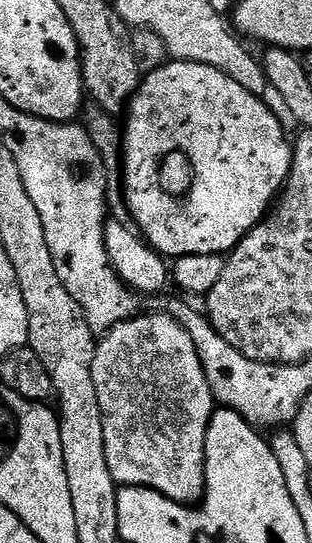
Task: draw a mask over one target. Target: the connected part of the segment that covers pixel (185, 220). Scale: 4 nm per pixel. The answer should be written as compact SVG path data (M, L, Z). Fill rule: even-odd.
M170 61L159 69L148 72L137 86L137 92L127 104L129 120L123 123L123 194L129 207L129 214L136 230L147 240L150 247L162 257L180 257L182 255L219 255L224 256L238 247L241 239L251 228L265 218L271 204L278 198L289 178L293 164L293 143L285 136L285 127L281 119L265 104L260 95L247 93L239 81L231 81L227 73L215 69L206 63L187 63Z

